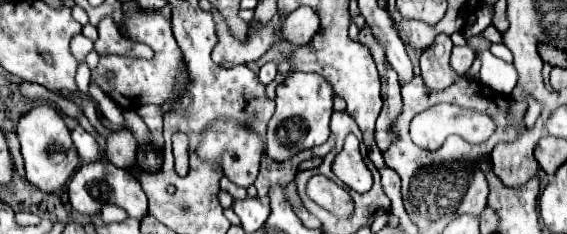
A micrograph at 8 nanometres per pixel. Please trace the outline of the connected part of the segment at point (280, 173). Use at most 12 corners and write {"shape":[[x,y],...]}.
{"shape":[[334,141],[296,153],[288,161],[262,155],[258,197],[276,183],[290,183],[304,159],[324,157]]}

